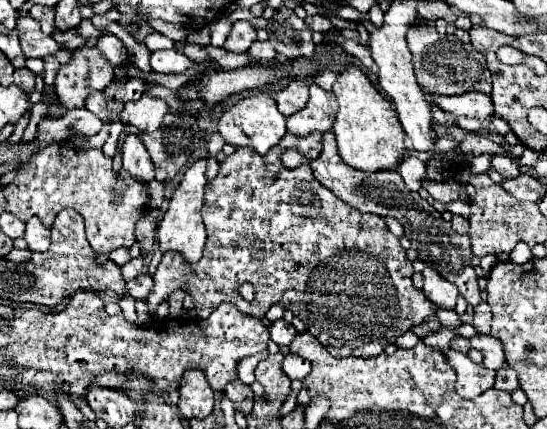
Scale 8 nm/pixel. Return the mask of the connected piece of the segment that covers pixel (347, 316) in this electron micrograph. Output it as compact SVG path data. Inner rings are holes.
M322 133L318 135L286 135L272 151L258 155L252 147L238 147L220 165L220 173L206 185L202 219L208 227L208 241L198 263L186 263L182 255L166 251L154 275L154 289L148 297L148 313L156 315L158 303L168 299L176 289L190 291L194 297L194 315L206 319L220 303L234 303L242 313L262 319L270 305L278 303L290 309L306 323L306 329L334 357L370 357L380 355L386 345L394 343L412 325L422 323L432 315L432 303L412 285L414 267L380 215L360 213L342 203L330 189L320 185L310 169L310 161L322 151ZM296 149L308 161L296 169L282 165L282 153ZM248 281L254 285L254 301L244 301L238 287Z

